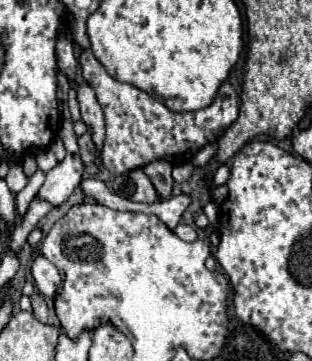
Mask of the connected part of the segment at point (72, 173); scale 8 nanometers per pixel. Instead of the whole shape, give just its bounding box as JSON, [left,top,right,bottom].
[39,119,85,207]

